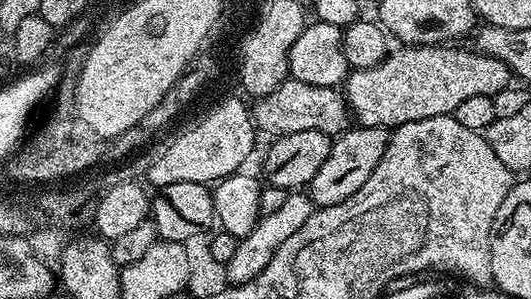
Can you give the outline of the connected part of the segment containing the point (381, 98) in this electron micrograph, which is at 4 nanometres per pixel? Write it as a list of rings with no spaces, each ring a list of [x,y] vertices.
[[[441,43],[439,45],[406,45],[403,47],[396,47],[389,52],[388,56],[382,59],[382,63],[378,63],[378,67],[366,67],[365,69],[353,69],[348,74],[348,80],[344,82],[342,86],[342,92],[345,97],[348,99],[348,107],[351,113],[351,116],[354,118],[356,125],[365,125],[366,127],[382,127],[383,129],[387,129],[389,131],[393,129],[397,129],[399,125],[402,123],[414,123],[414,119],[434,119],[434,115],[452,115],[455,114],[456,108],[466,99],[471,99],[474,95],[486,95],[487,97],[492,97],[498,91],[502,91],[503,89],[509,88],[513,84],[514,74],[512,70],[508,69],[506,63],[502,63],[502,59],[494,59],[490,55],[486,55],[485,53],[476,52],[475,48],[468,47],[468,49],[452,49],[456,47],[449,47],[447,44]]]

